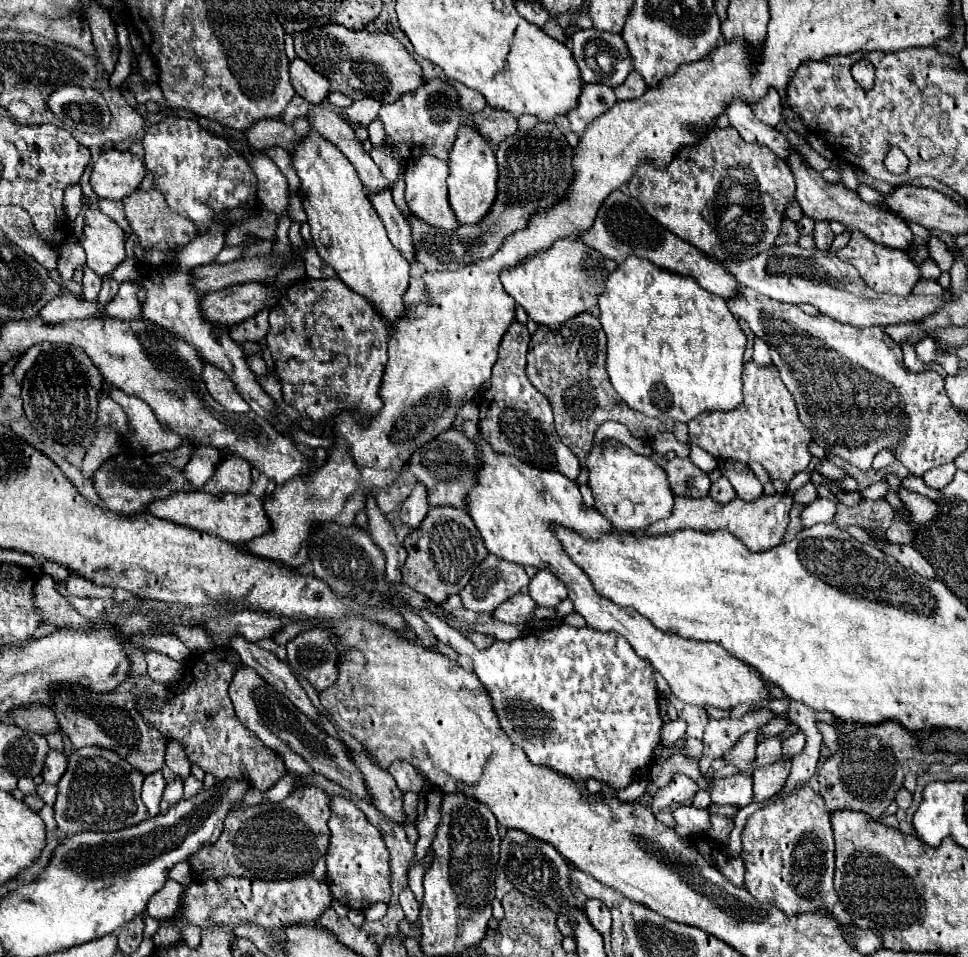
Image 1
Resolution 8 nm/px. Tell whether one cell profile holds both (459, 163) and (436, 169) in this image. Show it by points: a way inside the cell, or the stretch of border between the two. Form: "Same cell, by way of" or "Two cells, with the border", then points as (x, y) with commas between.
Two cells, with the border (447, 161), (449, 166), (449, 176), (447, 179), (449, 201), (452, 205), (452, 210), (454, 210), (456, 218), (459, 220), (459, 223), (461, 225)

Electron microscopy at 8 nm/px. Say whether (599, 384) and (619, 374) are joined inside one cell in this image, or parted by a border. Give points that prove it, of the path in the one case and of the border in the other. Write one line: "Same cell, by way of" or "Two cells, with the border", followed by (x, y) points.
Two cells, with the border (601, 323), (607, 336), (606, 370), (614, 390), (630, 408), (633, 408), (633, 411), (643, 412), (646, 416), (653, 418)

